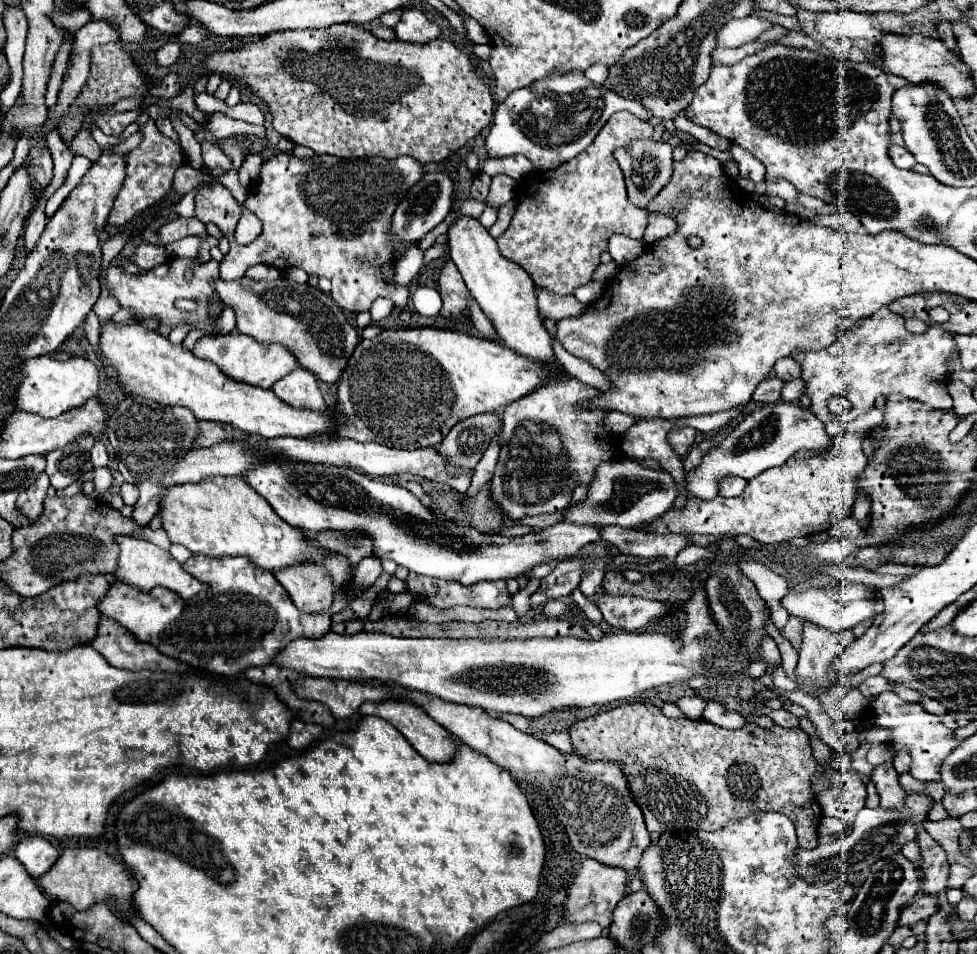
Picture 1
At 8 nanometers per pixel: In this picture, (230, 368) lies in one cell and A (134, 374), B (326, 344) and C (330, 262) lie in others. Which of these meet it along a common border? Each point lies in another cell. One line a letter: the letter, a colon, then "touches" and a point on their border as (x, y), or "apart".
A: touches (227, 375)
B: touches (269, 344)
C: apart

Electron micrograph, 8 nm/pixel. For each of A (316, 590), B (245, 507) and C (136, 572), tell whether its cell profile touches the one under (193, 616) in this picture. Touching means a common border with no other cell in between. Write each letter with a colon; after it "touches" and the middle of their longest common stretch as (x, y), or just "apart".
A: touches (292, 600)
B: touches (236, 556)
C: touches (178, 595)

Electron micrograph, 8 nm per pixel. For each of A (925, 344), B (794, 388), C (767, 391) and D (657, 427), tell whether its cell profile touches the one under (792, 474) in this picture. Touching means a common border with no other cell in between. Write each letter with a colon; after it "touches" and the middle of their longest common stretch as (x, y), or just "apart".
A: touches (865, 413)
B: apart
C: apart
D: touches (682, 508)

